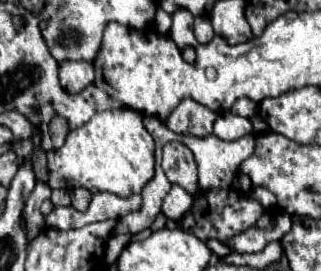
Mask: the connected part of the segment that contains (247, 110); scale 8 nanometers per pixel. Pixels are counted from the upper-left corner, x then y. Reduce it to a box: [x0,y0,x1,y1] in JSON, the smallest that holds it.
[231,97,257,117]

